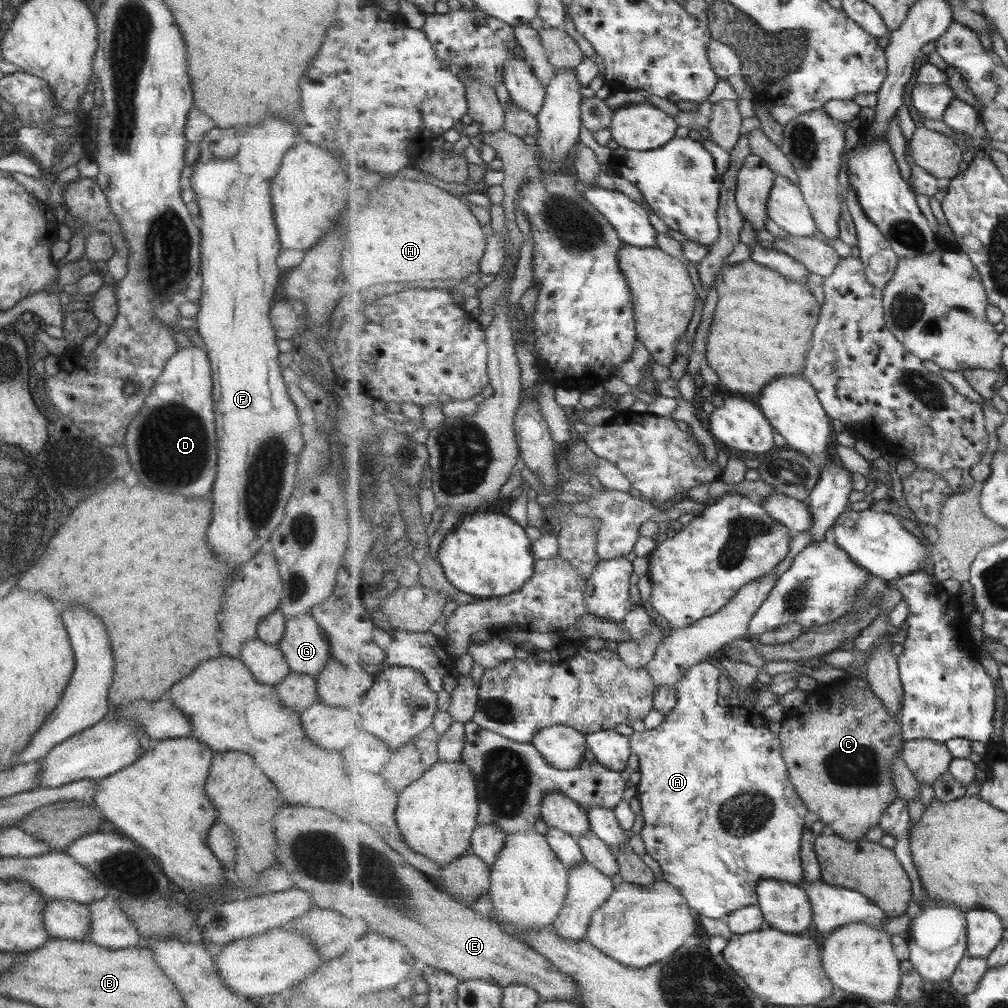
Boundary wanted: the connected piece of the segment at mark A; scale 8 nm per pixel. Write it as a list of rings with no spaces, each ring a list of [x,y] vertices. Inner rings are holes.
[[[711,662],[697,664],[687,670],[687,674],[676,685],[678,703],[673,712],[669,712],[658,727],[642,732],[633,732],[630,736],[632,754],[639,760],[640,781],[637,784],[637,799],[641,803],[641,814],[644,825],[639,836],[645,841],[648,855],[651,856],[662,869],[662,880],[670,882],[679,888],[679,892],[687,898],[696,914],[702,914],[715,920],[727,917],[740,908],[759,904],[757,886],[761,880],[781,880],[799,885],[804,880],[805,869],[802,861],[802,841],[805,834],[805,816],[809,814],[809,807],[800,798],[793,781],[789,779],[787,763],[783,756],[779,733],[771,732],[765,725],[755,726],[751,716],[731,716],[729,710],[717,704],[719,698],[719,668]]]

